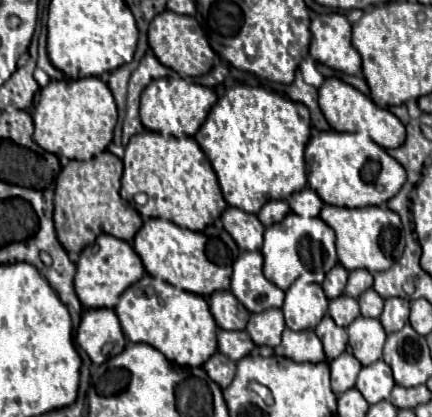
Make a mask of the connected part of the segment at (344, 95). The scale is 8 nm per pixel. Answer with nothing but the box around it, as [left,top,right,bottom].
[319,77,405,149]

